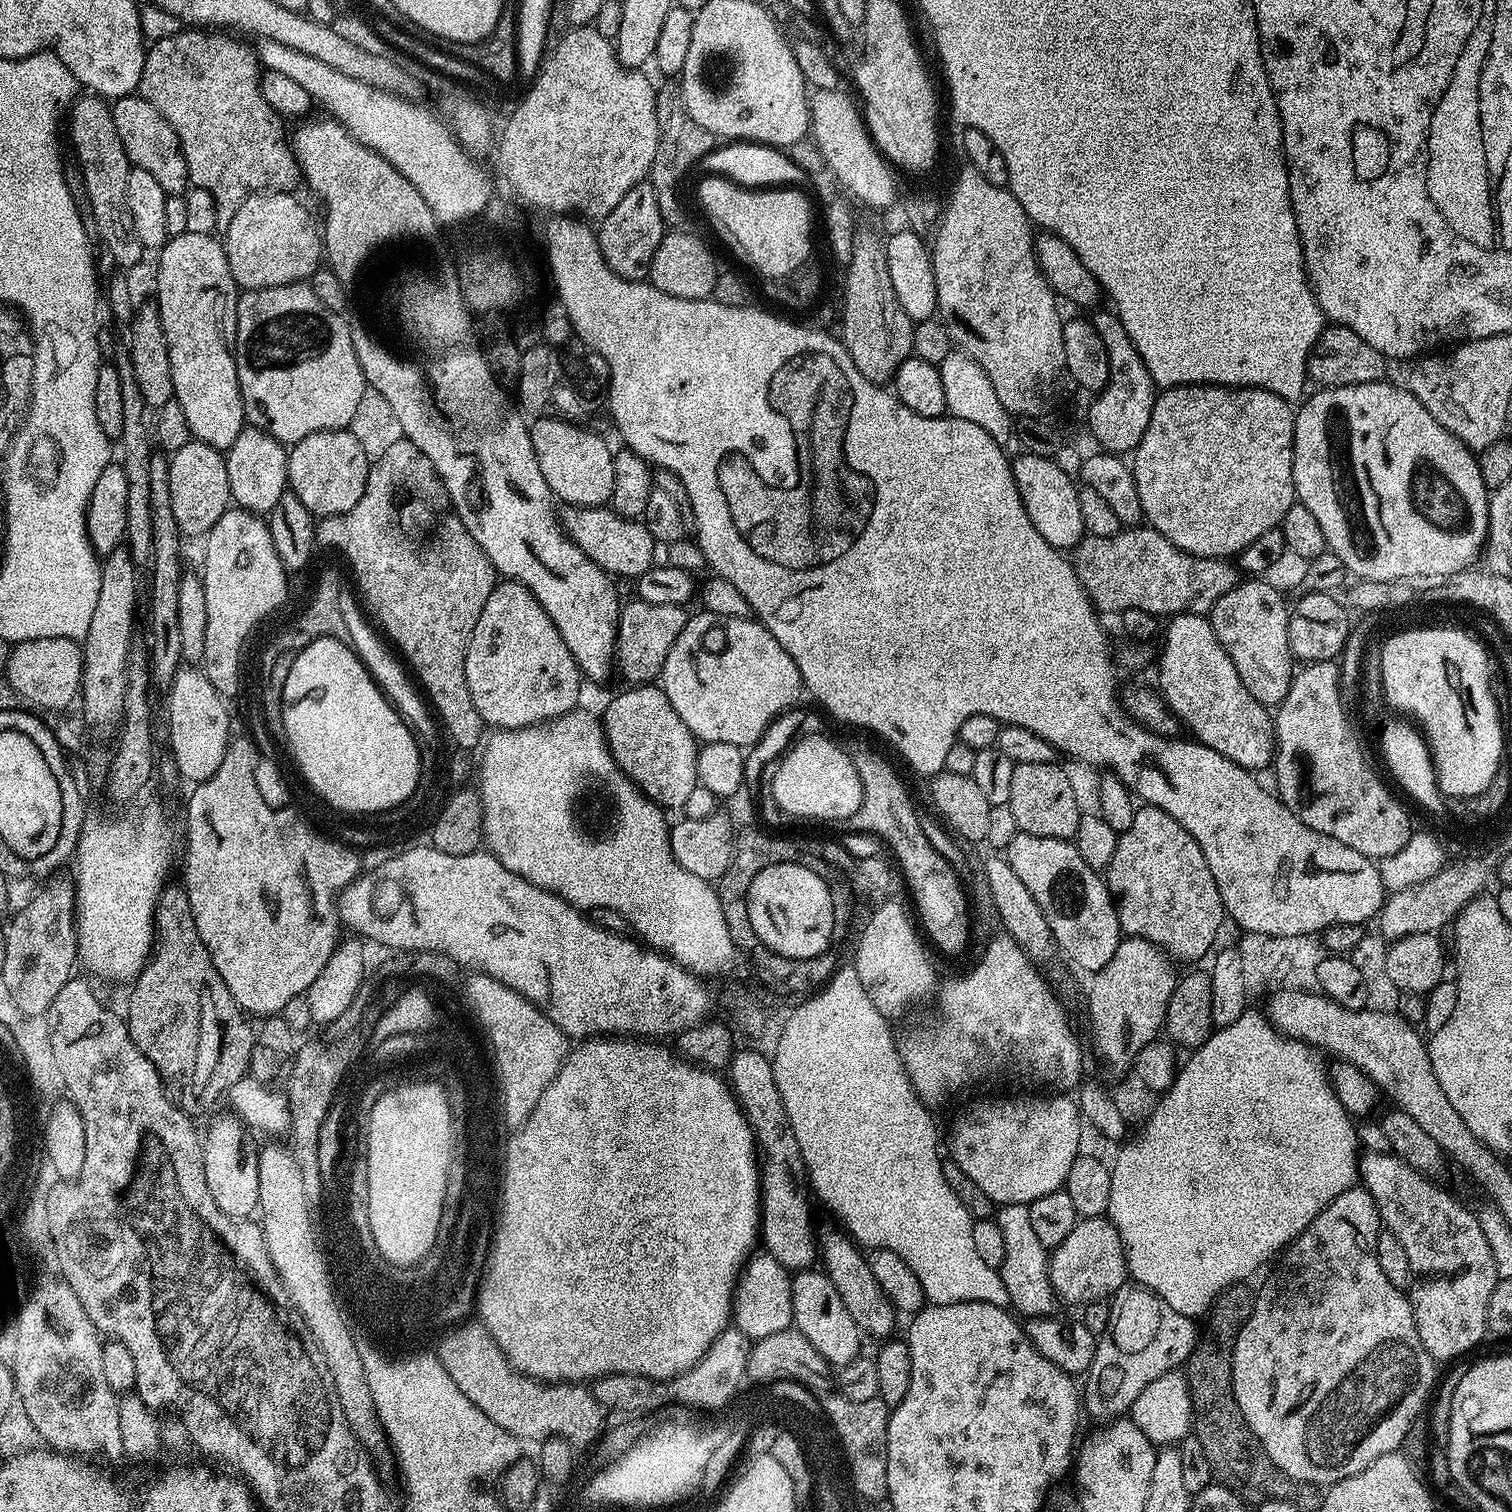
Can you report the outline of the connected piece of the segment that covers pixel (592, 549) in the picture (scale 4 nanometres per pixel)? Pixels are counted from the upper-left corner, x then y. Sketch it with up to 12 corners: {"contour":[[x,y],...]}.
{"contour":[[611,507],[562,512],[562,527],[613,577],[641,576],[657,541]]}

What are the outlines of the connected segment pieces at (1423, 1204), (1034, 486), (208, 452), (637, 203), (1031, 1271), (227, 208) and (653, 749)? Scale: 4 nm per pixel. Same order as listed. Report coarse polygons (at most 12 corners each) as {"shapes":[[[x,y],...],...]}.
{"shapes":[[[1391,1151],[1358,1180],[1406,1246],[1437,1362],[1488,1332],[1498,1277],[1479,1215]],[[1055,459],[1011,461],[1034,530],[1061,550],[1082,539],[1078,488]],[[195,438],[168,460],[185,537],[207,537],[233,503],[221,449]],[[651,183],[599,224],[610,270],[643,281],[666,225]],[[1028,1205],[999,1209],[1009,1305],[1047,1316],[1049,1253]],[[181,30],[147,49],[139,95],[174,126],[217,229],[295,193],[257,53]],[[664,689],[604,708],[610,754],[665,810],[696,789],[698,741]]]}

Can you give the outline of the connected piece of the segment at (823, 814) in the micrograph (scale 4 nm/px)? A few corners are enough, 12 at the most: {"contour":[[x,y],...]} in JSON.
{"contour":[[804,736],[770,787],[792,818],[847,821],[862,782],[824,736]]}

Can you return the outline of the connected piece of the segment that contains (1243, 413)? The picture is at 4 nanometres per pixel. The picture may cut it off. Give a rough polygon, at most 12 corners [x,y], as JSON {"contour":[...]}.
{"contour":[[1156,397],[1130,460],[1147,523],[1232,558],[1297,503],[1293,405]]}

